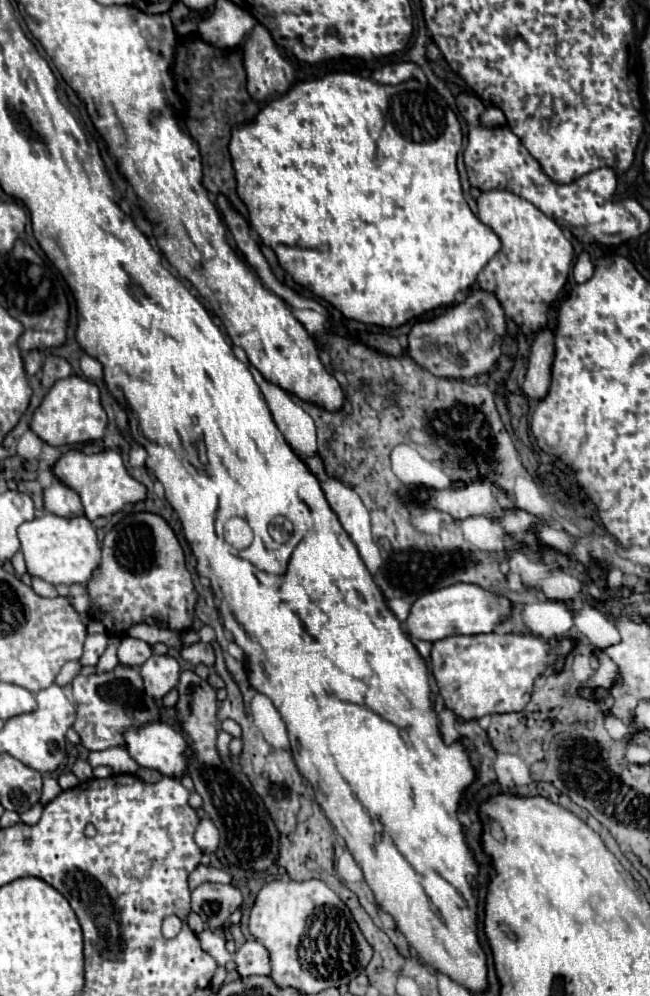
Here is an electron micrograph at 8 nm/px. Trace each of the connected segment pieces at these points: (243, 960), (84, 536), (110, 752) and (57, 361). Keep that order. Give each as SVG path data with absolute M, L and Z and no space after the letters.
M246 941L236 953L234 963L240 977L248 975L270 975L268 949L260 941Z
M42 513L32 521L26 521L18 529L22 553L30 575L36 575L52 585L86 583L94 569L100 565L100 545L92 523L80 517L60 517L54 513Z
M110 747L104 751L90 751L88 759L86 759L92 767L100 767L106 765L110 767L114 773L128 773L134 775L138 771L136 761L130 757L130 753L124 747Z
M48 355L42 367L42 385L48 389L52 387L60 377L68 377L72 373L72 367L66 359L56 357L56 355Z

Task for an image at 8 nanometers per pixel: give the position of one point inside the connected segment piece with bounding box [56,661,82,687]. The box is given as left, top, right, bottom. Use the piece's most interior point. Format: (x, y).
(72, 668)

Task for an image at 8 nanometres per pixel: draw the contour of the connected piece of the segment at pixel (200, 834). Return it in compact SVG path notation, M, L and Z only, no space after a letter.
M204 817L204 819L198 823L196 833L194 833L194 841L196 841L196 845L198 845L204 853L208 853L208 855L218 849L218 829L216 829L216 825L214 825L208 817Z

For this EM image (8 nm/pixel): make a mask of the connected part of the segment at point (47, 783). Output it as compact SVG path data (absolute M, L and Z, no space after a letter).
M46 775L44 781L42 781L42 801L40 801L40 803L42 803L42 805L48 805L60 791L62 791L62 789L60 789L58 781L56 781L54 777Z

